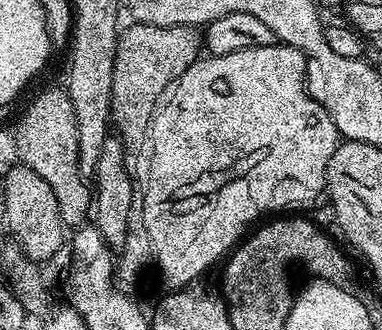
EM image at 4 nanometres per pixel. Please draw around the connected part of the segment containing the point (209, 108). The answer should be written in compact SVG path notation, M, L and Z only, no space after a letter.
M277 44L275 46L263 46L262 48L246 48L242 52L230 52L226 56L200 56L197 57L195 62L191 62L189 66L184 67L184 75L181 78L177 78L174 83L174 89L167 95L166 101L159 107L155 112L155 117L151 122L151 131L150 131L150 150L152 146L152 159L147 160L146 170L148 166L148 179L144 182L144 190L142 186L142 206L144 202L144 222L142 222L142 228L150 236L152 241L152 253L154 255L155 265L160 266L160 274L164 277L164 282L168 285L168 288L183 288L189 284L195 283L196 278L199 274L204 274L216 261L219 263L221 259L225 257L233 248L228 245L228 242L231 242L233 246L236 246L237 243L241 241L242 235L240 233L247 231L249 229L248 217L253 217L255 220L261 217L260 210L262 212L270 211L270 204L273 203L274 199L277 201L277 211L283 211L285 208L291 207L293 202L297 199L305 200L311 195L315 195L318 198L325 193L326 190L326 179L328 177L328 165L330 164L330 156L334 156L336 147L340 145L342 139L338 128L334 124L334 120L330 120L330 116L326 112L326 108L322 108L322 104L318 104L315 98L309 96L306 89L306 54L305 51L294 48L293 46L286 46L283 44Z

